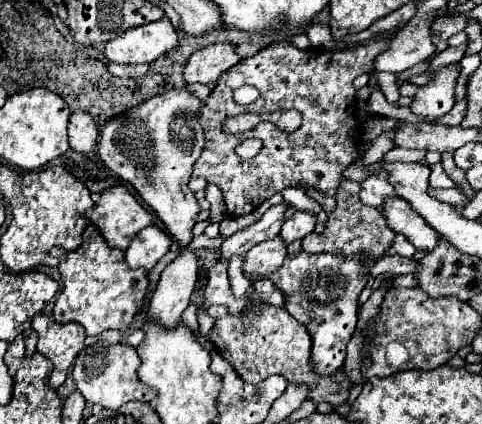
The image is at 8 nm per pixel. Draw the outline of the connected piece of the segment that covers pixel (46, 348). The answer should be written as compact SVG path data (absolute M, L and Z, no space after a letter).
M38 313L32 319L32 327L38 333L38 353L48 357L54 365L50 375L50 387L58 389L68 375L68 369L76 355L84 349L84 327L76 323L56 323L50 315Z

